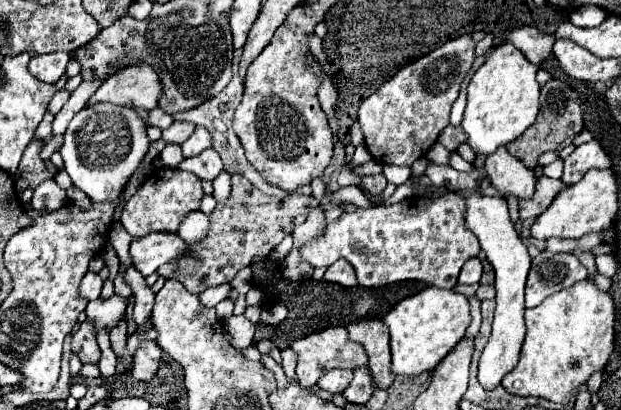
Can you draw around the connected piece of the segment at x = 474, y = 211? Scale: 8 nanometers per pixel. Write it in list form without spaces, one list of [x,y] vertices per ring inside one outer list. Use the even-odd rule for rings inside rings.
[[[471,191],[465,195],[465,227],[475,233],[475,237],[481,243],[481,249],[487,255],[487,261],[491,263],[495,271],[495,289],[497,289],[497,309],[493,317],[493,329],[491,337],[481,353],[479,361],[479,383],[485,389],[493,389],[501,383],[505,371],[511,371],[511,367],[519,359],[519,351],[525,339],[525,321],[523,321],[523,311],[525,311],[525,301],[523,301],[523,289],[525,289],[525,279],[529,273],[529,253],[527,247],[523,245],[521,237],[517,235],[509,211],[507,211],[507,201],[503,197],[485,197],[477,191]]]

